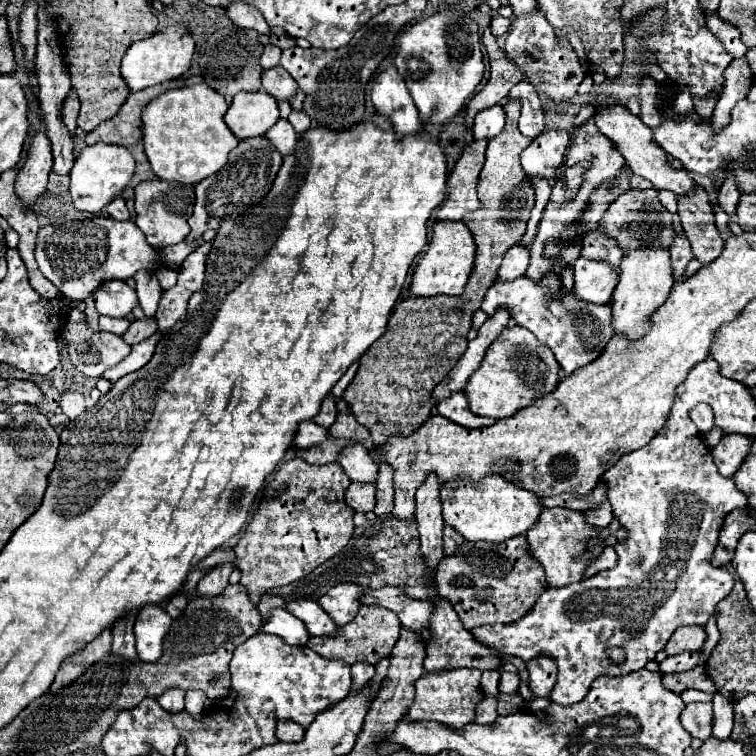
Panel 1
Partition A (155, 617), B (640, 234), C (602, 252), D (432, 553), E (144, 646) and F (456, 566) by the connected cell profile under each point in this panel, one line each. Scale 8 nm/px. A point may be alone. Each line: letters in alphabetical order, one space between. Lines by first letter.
A E
B
C
D
F

